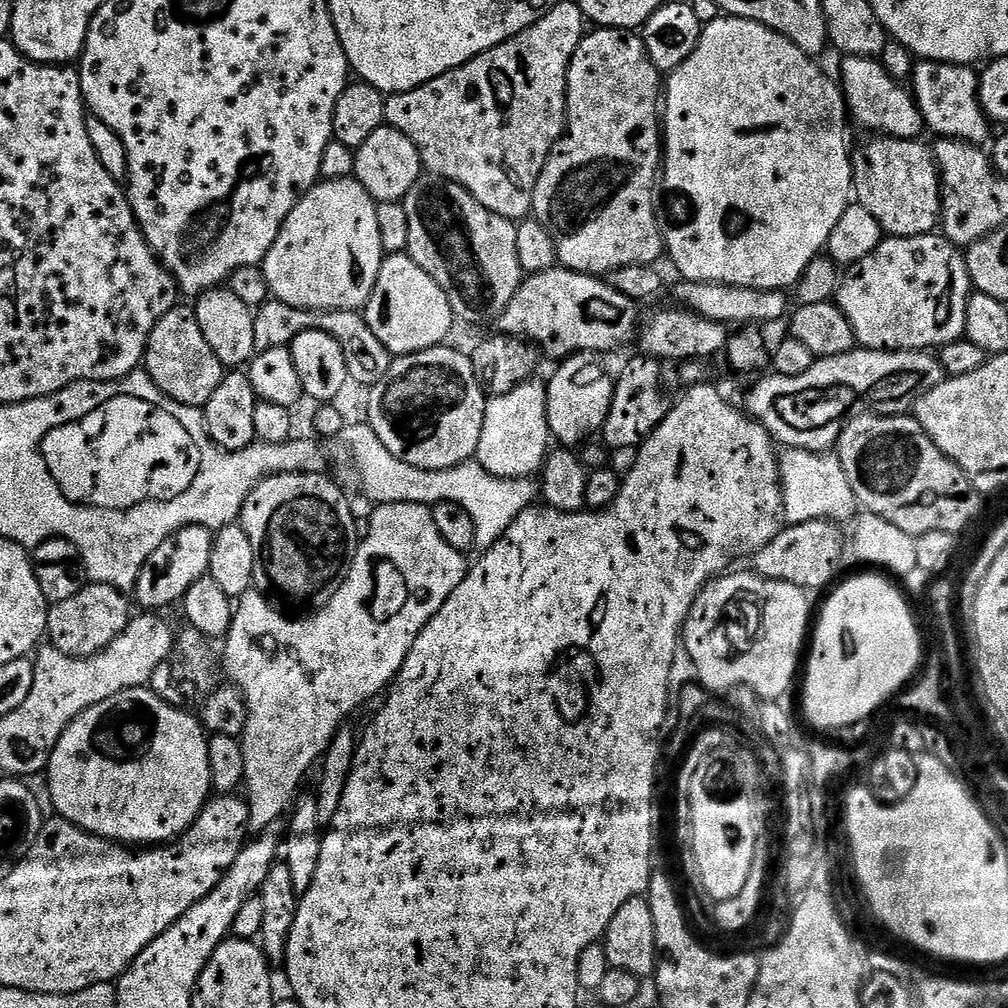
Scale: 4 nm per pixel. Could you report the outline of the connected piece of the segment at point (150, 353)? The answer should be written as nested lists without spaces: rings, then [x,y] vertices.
[[[177,306],[172,308],[154,326],[148,339],[148,349],[144,351],[143,371],[172,400],[191,408],[203,409],[214,398],[214,390],[223,382],[226,369],[218,354],[210,350],[202,326],[198,326],[195,307]]]

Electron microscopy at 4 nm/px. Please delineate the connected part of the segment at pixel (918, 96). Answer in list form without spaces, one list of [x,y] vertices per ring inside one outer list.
[[[920,60],[919,63],[913,67],[912,75],[910,77],[910,86],[914,91],[914,99],[917,106],[920,108],[920,113],[924,119],[927,131],[929,133],[933,132],[933,137],[943,138],[946,140],[965,140],[967,144],[974,144],[977,146],[983,145],[985,143],[983,140],[988,136],[988,127],[990,127],[990,121],[988,119],[988,115],[986,115],[984,112],[984,107],[980,105],[980,77],[975,67],[966,64],[942,64],[935,60]]]

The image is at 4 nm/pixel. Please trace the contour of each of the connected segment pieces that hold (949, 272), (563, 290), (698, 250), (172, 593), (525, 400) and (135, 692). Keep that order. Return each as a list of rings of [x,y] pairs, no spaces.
[[[888,236],[880,241],[873,252],[866,254],[866,258],[851,265],[843,273],[839,281],[838,303],[846,314],[861,349],[890,352],[939,350],[964,336],[968,297],[973,291],[965,253],[952,244],[947,236]]]
[[[553,266],[525,279],[518,294],[510,298],[510,306],[499,316],[498,324],[503,335],[531,340],[545,357],[567,358],[580,352],[607,354],[637,335],[641,316],[636,308],[637,301],[626,298],[603,279]]]
[[[722,14],[714,22],[703,25],[700,41],[697,42],[696,49],[689,54],[684,62],[674,69],[666,80],[666,91],[662,96],[662,188],[668,191],[668,208],[672,211],[672,217],[666,220],[662,231],[664,234],[664,246],[667,259],[672,259],[672,264],[681,272],[683,279],[688,282],[703,282],[706,284],[729,284],[730,286],[746,286],[754,290],[788,290],[796,286],[803,278],[804,272],[810,266],[813,259],[819,257],[827,249],[830,234],[834,234],[834,226],[838,226],[838,218],[848,208],[854,196],[854,177],[852,175],[853,149],[848,149],[848,124],[850,125],[850,113],[848,105],[844,99],[841,85],[835,79],[831,80],[822,69],[816,65],[817,61],[813,57],[807,56],[794,42],[787,40],[782,34],[770,30],[764,24],[759,24],[753,20],[743,20],[740,16],[729,16]]]
[[[191,524],[179,528],[173,536],[166,538],[154,554],[145,562],[140,571],[140,577],[134,589],[134,600],[141,604],[144,610],[164,610],[171,604],[179,605],[183,601],[186,590],[198,582],[198,578],[209,575],[210,554],[214,532],[211,528],[204,528],[200,524]]]
[[[533,378],[527,384],[488,400],[482,438],[478,442],[475,459],[492,476],[532,478],[543,469],[544,461],[550,451],[547,398],[545,381]]]
[[[147,687],[131,688],[118,693],[114,698],[86,710],[64,731],[46,769],[48,776],[48,792],[52,795],[52,804],[59,815],[67,820],[69,825],[83,830],[93,836],[102,836],[106,840],[119,842],[125,846],[159,846],[171,842],[184,835],[191,828],[200,812],[213,795],[212,775],[210,774],[210,754],[208,753],[208,736],[204,724],[192,712],[167,704],[163,698]]]

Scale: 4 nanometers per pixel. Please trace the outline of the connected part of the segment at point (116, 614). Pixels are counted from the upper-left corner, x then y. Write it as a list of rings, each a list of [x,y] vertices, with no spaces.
[[[89,582],[82,590],[78,590],[78,594],[74,594],[74,598],[66,598],[62,602],[52,604],[48,609],[48,631],[46,633],[51,647],[62,650],[62,654],[82,657],[93,656],[104,651],[112,645],[114,638],[118,638],[118,634],[126,630],[128,621],[134,615],[133,609],[128,609],[128,600],[129,597],[114,586]]]

